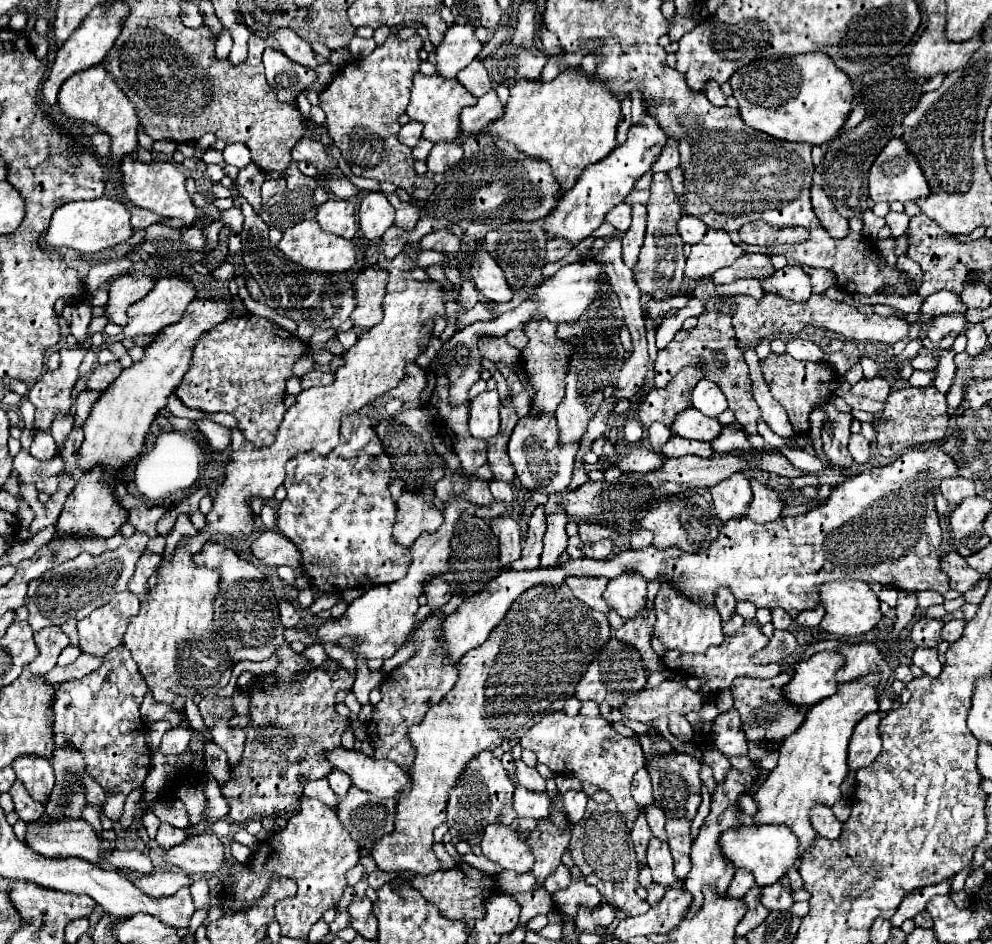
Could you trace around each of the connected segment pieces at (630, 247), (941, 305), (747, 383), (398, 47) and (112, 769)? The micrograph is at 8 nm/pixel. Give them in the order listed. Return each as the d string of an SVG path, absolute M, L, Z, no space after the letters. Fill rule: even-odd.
M633 205L633 223L631 227L623 233L623 261L625 265L633 267L637 263L639 251L641 251L641 241L645 237L645 205Z
M937 291L923 301L919 315L943 315L943 313L965 313L965 311L967 311L965 303L955 293Z
M699 319L699 325L695 329L677 331L673 341L659 351L655 361L655 387L665 387L683 367L701 369L701 373L707 379L715 381L721 387L721 391L727 397L729 409L735 413L737 423L743 427L743 431L749 435L755 435L761 411L757 407L757 401L753 399L753 383L749 377L749 367L743 359L743 349L737 345L735 337L717 335L717 329L711 329L707 323L711 321Z
M391 35L383 45L375 47L371 55L365 59L355 59L353 63L345 65L337 77L346 77L346 83L331 81L325 91L321 91L319 107L325 111L327 121L325 127L333 137L335 145L341 149L343 159L351 167L353 175L371 177L375 181L387 181L395 187L403 187L409 195L417 201L427 199L435 183L429 177L417 175L413 169L413 155L411 149L401 145L397 133L401 125L397 117L405 111L409 103L409 91L413 85L413 75L419 71L419 49L423 47L423 39L413 35L405 41ZM349 85L365 85L365 95L351 91Z
M119 645L105 655L101 667L89 675L61 683L55 699L55 743L69 741L77 747L87 761L87 773L105 789L107 799L103 813L111 821L119 821L125 805L125 797L143 785L151 751L145 745L145 725L139 715L139 705L147 693L145 679L141 677L131 653Z

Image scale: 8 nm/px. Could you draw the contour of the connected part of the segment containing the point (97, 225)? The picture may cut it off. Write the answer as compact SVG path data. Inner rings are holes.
M99 197L93 201L73 201L61 205L51 219L45 243L55 249L73 249L79 253L99 253L107 247L123 243L133 233L129 225L129 209L111 197Z

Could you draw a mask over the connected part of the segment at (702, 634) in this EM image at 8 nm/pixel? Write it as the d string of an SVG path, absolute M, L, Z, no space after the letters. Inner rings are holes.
M663 585L655 597L655 615L657 615L657 623L653 635L661 641L661 645L667 651L675 649L679 653L705 653L707 647L721 645L721 641L725 641L725 635L721 631L719 611L713 605L703 607L689 601L669 585Z

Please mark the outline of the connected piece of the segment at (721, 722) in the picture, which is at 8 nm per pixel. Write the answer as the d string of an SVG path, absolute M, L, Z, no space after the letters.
M731 707L725 713L719 713L713 719L709 735L713 739L713 745L717 745L717 749L721 749L721 753L727 759L737 757L737 755L747 755L747 751L749 751L745 733L741 729L739 713L735 707Z

